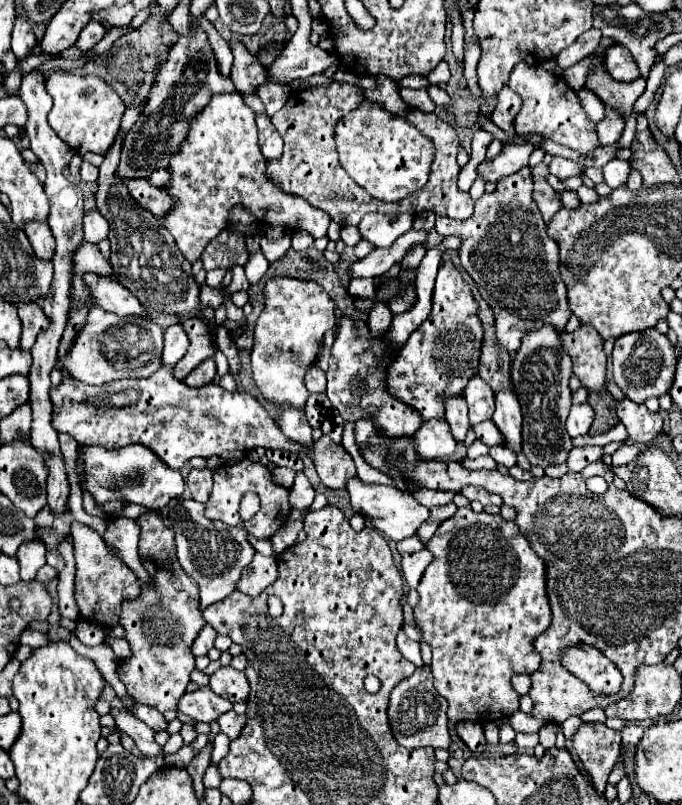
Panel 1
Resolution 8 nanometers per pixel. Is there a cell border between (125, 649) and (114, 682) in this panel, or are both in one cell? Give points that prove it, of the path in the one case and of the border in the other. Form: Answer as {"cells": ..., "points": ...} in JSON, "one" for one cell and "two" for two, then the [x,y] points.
{"cells":"two","points":[[104,643],[107,643],[109,646],[111,646],[112,651],[115,652],[115,654],[117,655],[118,661]]}

